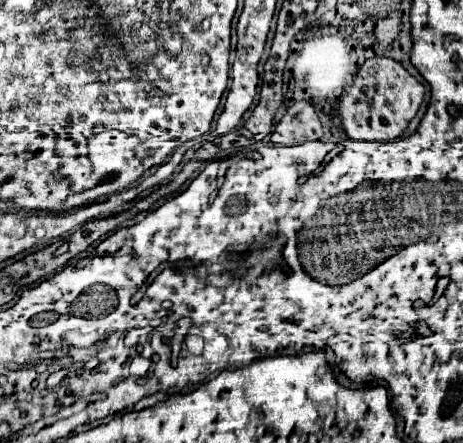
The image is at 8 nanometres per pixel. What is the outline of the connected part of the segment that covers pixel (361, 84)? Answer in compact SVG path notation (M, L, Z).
M379 56L367 60L353 82L343 90L339 116L345 134L353 140L393 140L399 138L415 118L425 96L425 86L415 80L399 62Z

